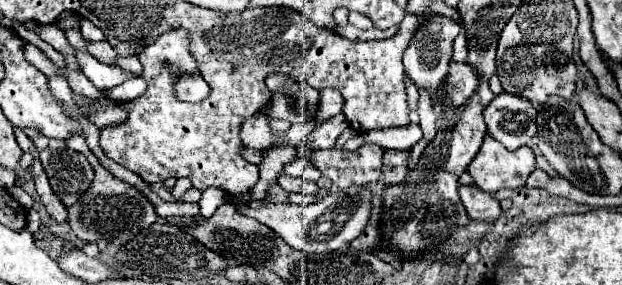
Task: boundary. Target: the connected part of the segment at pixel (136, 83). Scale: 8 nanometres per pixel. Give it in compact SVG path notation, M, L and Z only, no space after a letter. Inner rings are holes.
M138 76L138 78L132 78L132 80L120 84L120 86L114 86L110 90L110 98L114 102L128 102L128 100L142 96L144 92L146 92L146 82L144 82L144 78Z

